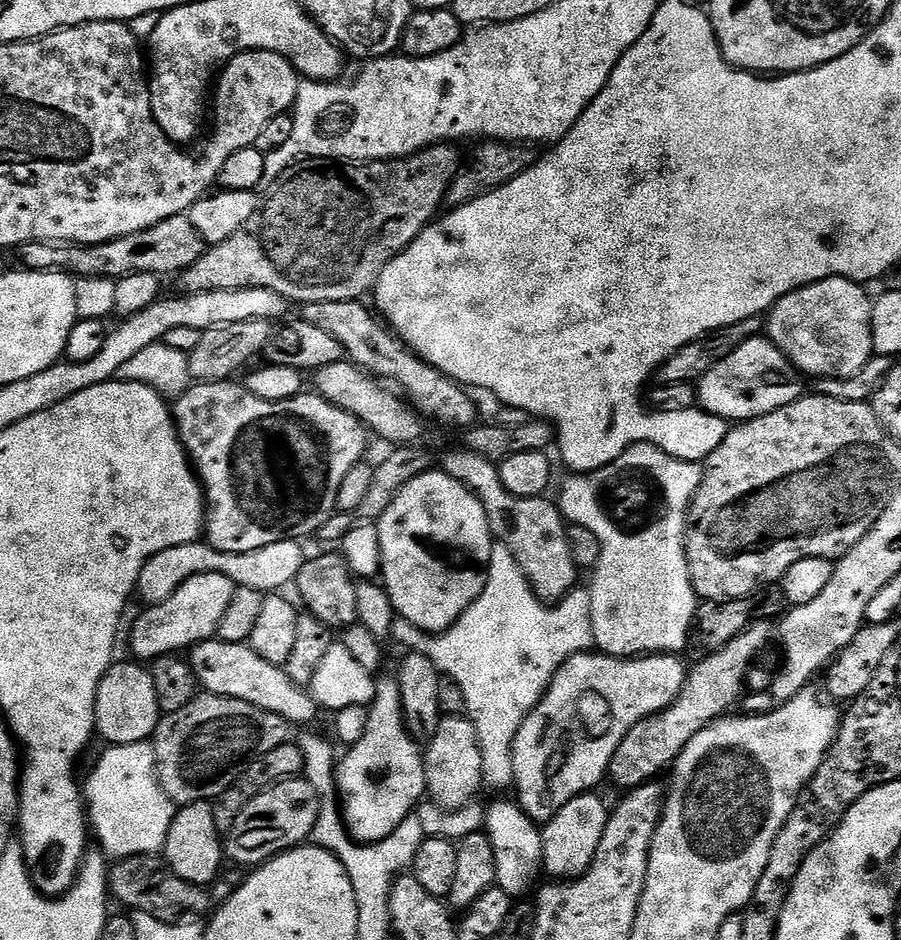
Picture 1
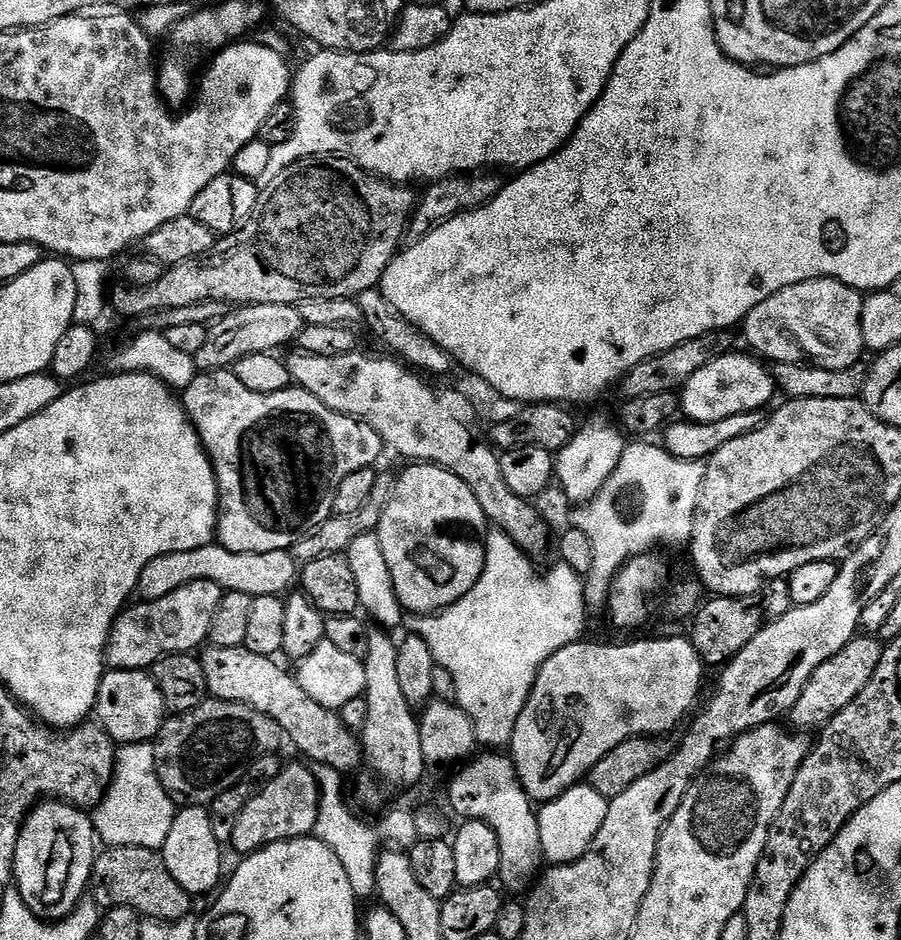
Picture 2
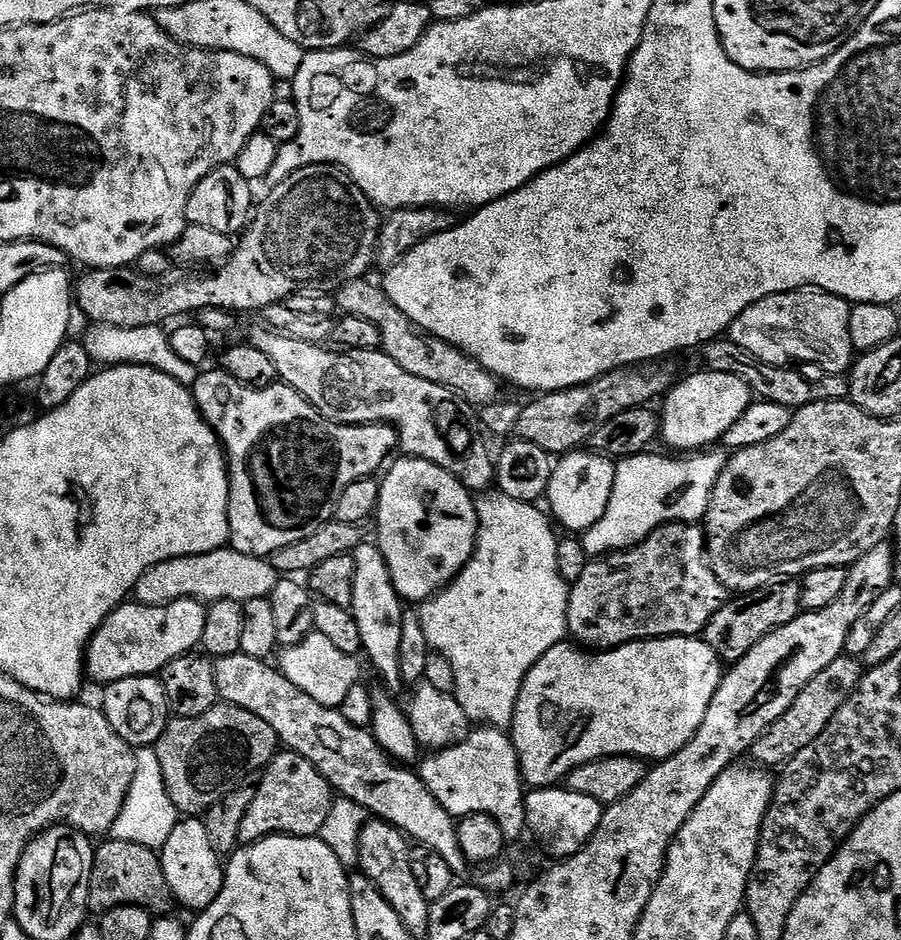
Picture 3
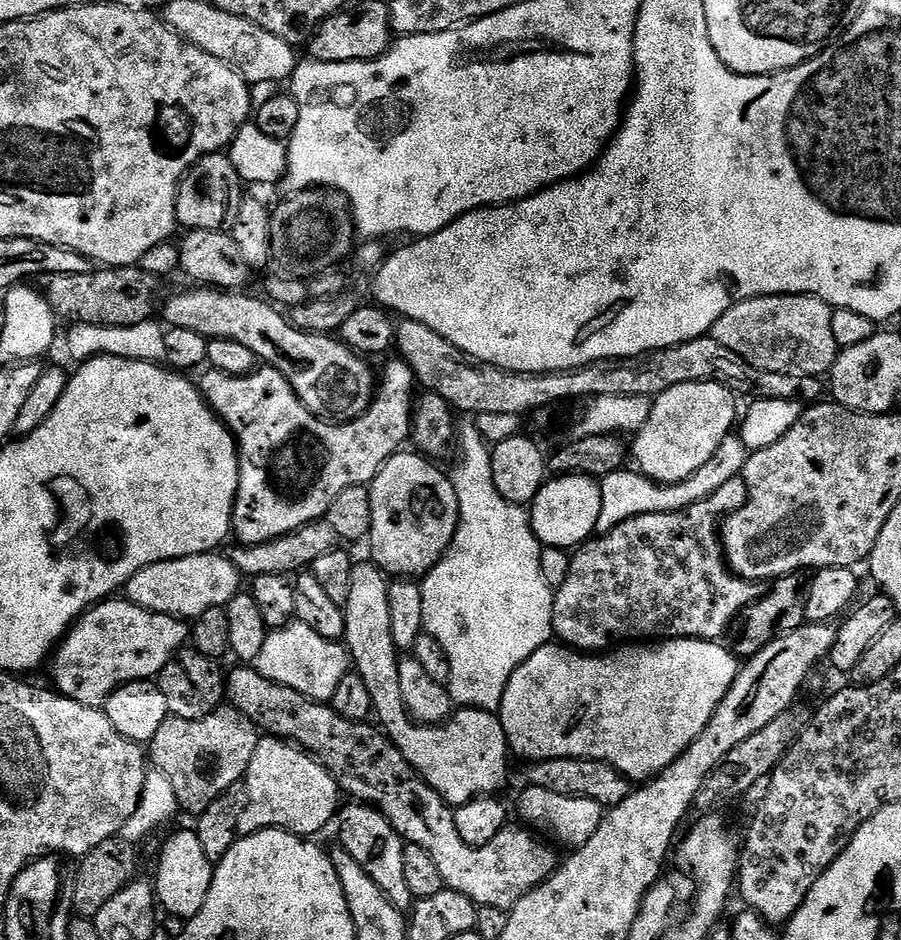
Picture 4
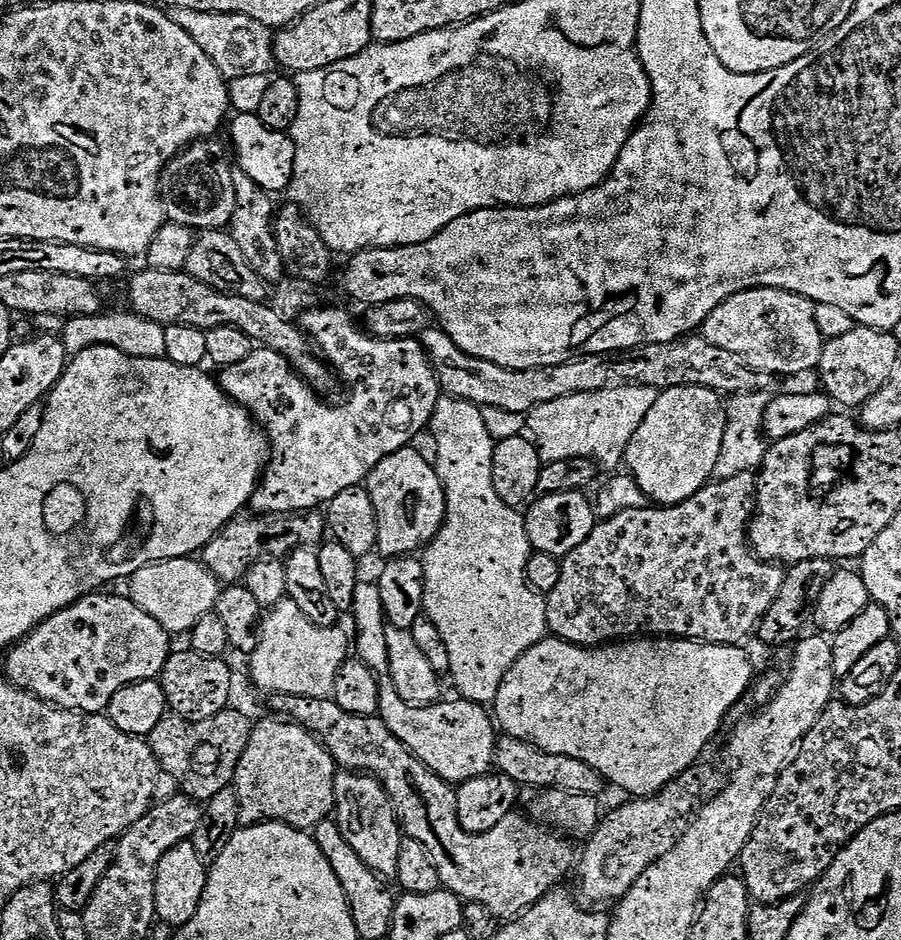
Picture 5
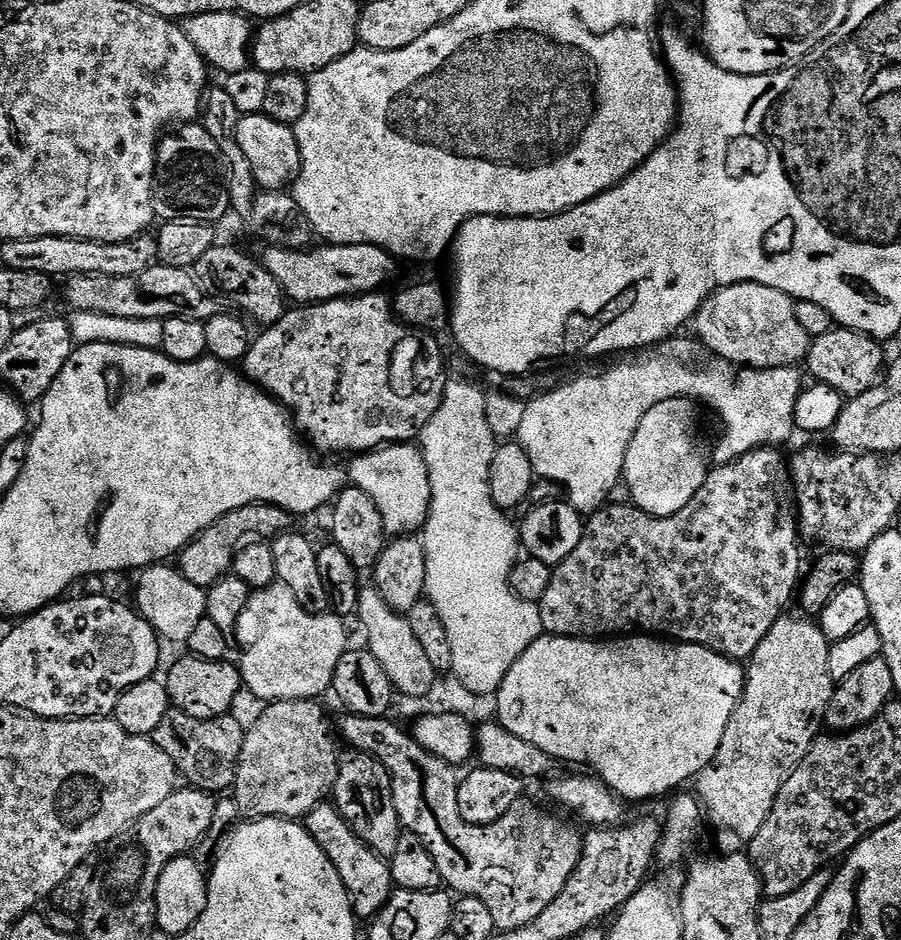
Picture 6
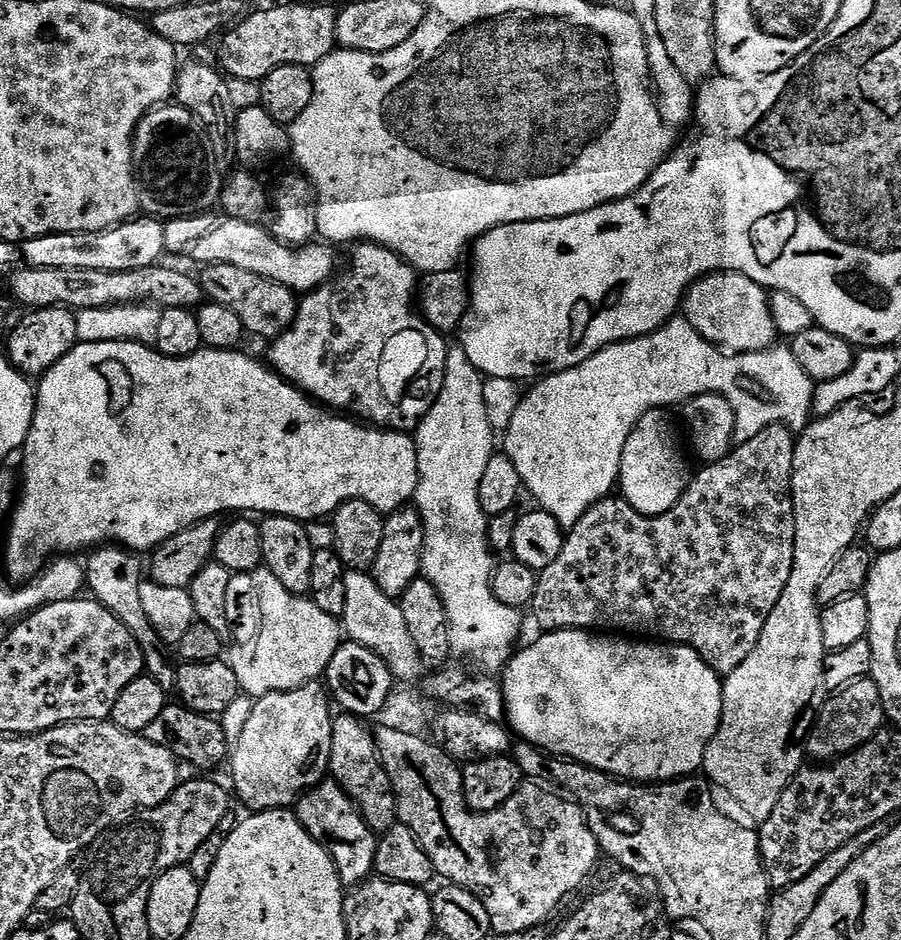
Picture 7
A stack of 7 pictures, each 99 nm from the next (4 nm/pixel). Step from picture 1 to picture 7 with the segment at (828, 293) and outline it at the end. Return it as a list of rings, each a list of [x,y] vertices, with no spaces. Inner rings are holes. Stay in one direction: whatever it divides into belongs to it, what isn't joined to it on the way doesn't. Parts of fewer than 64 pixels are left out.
[[[713,272],[710,276],[701,277],[688,289],[684,294],[684,302],[682,305],[682,316],[690,322],[690,326],[694,326],[698,330],[698,334],[702,334],[702,338],[706,338],[711,344],[715,344],[721,350],[727,350],[732,354],[739,354],[741,352],[764,352],[766,349],[773,347],[777,343],[778,333],[776,330],[776,323],[772,317],[772,306],[770,303],[769,293],[758,282],[754,282],[750,278],[746,278],[737,272]]]

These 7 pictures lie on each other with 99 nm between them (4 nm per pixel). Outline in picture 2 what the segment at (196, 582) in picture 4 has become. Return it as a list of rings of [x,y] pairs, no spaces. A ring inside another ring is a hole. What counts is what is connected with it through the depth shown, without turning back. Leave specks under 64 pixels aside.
[[[210,543],[198,550],[186,550],[154,558],[150,566],[142,570],[138,596],[141,601],[166,598],[166,594],[174,594],[174,590],[195,580],[213,580],[218,585],[226,586],[229,593],[241,592],[242,595],[248,596],[244,598],[280,596],[297,583],[298,562],[292,557],[291,551],[238,554]]]

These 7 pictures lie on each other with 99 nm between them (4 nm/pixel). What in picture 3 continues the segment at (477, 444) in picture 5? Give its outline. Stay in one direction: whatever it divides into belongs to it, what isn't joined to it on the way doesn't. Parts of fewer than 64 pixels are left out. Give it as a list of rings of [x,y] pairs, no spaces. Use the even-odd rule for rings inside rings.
[[[484,494],[476,500],[480,529],[471,562],[437,596],[423,601],[418,611],[422,630],[426,630],[429,649],[444,656],[453,668],[456,679],[454,695],[469,721],[504,730],[514,718],[518,694],[526,674],[539,662],[542,654],[546,654],[546,650],[565,643],[569,635],[570,584],[560,577],[560,540],[549,513],[539,512],[535,503],[526,500],[515,500],[503,494],[492,495]]]

